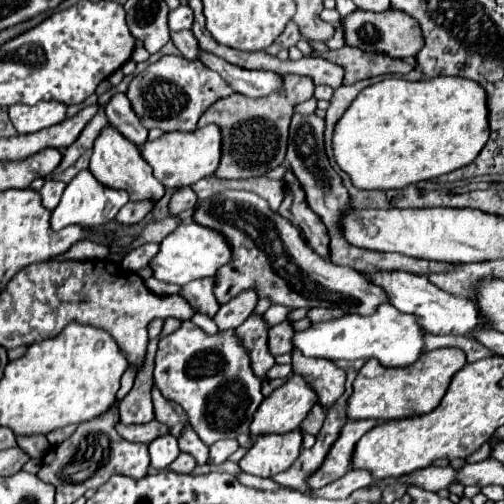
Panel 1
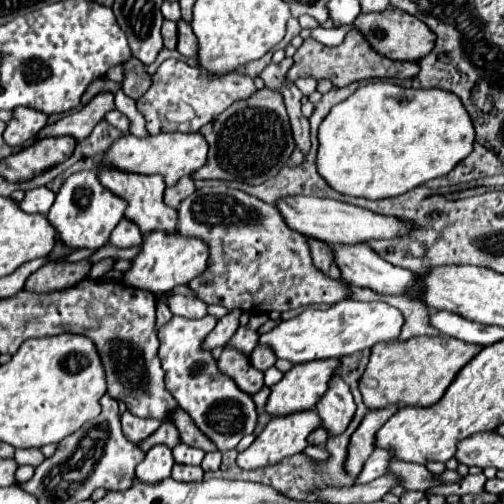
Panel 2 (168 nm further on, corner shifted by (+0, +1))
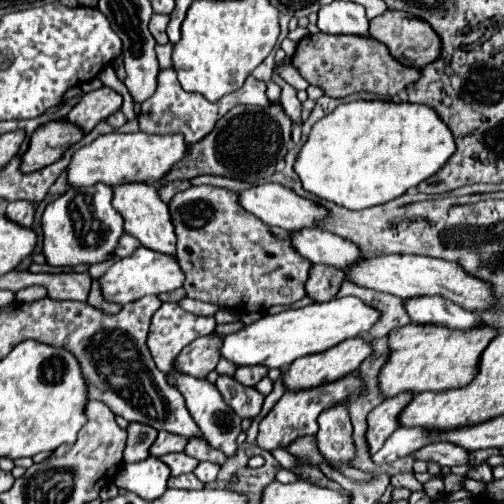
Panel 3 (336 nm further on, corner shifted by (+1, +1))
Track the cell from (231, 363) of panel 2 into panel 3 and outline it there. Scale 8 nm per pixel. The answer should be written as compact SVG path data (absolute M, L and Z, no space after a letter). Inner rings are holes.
M219 376L215 382L217 390L223 396L223 402L233 408L233 412L241 418L255 418L261 412L263 396L257 394L255 388L241 386L239 382L233 382L231 376Z

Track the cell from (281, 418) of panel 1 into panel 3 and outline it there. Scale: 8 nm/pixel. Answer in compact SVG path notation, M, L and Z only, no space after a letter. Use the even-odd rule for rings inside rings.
M349 338L333 346L333 350L325 350L325 354L311 354L309 358L299 358L289 366L283 376L287 390L313 388L323 382L333 382L353 370L373 352L371 342L365 338Z

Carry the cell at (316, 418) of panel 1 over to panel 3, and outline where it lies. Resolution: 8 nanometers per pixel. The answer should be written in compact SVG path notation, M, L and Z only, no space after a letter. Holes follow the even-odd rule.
M301 436L297 440L293 440L287 446L287 452L293 454L297 458L297 466L293 468L293 474L297 474L299 480L303 482L311 482L329 490L341 490L341 486L333 480L329 480L321 470L321 456L317 454L317 440L315 436Z

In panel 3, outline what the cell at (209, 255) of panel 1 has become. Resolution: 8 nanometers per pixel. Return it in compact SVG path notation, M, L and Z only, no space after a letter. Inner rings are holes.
M139 246L135 250L133 256L117 260L97 282L101 288L101 294L107 302L115 302L115 304L127 304L127 302L135 302L143 296L159 296L161 292L171 292L183 286L185 276L181 274L181 268L177 266L175 256L165 256L165 254L157 254L153 250L147 250L143 246Z

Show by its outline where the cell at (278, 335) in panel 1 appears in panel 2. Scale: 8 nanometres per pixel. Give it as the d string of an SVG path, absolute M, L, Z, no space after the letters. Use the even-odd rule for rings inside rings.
M258 344L256 348L254 348L254 352L250 354L250 358L252 358L252 364L258 368L258 370L266 370L266 368L270 368L270 366L274 366L276 364L276 354L274 354L274 350L270 348L270 346L266 346L266 344Z

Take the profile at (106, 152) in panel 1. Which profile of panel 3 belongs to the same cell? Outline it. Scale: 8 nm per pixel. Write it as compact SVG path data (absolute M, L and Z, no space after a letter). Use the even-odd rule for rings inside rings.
M129 184L129 186L115 186L113 188L113 208L123 216L125 220L125 232L135 236L141 246L175 256L175 232L169 216L167 204L159 198L157 188L151 184Z

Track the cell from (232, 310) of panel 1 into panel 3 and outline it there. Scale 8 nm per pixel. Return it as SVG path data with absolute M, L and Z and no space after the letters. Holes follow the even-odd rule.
M209 334L209 336L193 340L175 358L173 370L179 372L179 374L189 374L193 378L207 378L207 374L211 370L215 370L215 366L219 362L219 358L217 358L217 338L219 336Z

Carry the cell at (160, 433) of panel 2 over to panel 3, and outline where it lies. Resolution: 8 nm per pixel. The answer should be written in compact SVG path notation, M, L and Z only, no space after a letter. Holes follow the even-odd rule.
M159 432L157 440L151 446L151 456L163 456L169 452L183 452L187 444L187 438L181 438L177 434L169 434L169 432Z

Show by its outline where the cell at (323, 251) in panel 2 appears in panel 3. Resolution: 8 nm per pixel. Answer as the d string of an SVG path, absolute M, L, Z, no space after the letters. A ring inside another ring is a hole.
M313 264L309 270L309 280L305 282L307 296L315 302L329 302L337 296L343 282L343 274L339 268Z

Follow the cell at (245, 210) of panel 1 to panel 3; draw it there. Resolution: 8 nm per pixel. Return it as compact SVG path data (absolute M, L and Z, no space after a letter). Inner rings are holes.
M191 186L169 202L171 222L177 234L177 262L185 274L183 288L189 298L233 308L237 312L261 312L275 304L293 304L305 296L305 280L311 262L289 246L289 232L265 226L259 218L237 206L231 190L215 186Z

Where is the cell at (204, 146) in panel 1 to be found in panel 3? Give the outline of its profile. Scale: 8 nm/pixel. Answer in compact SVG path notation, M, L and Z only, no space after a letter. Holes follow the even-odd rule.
M143 132L135 134L103 134L95 138L91 144L81 146L69 166L67 166L67 184L71 188L81 188L81 186L95 186L97 182L103 182L107 186L119 186L119 184L129 184L129 182L157 182L159 178L169 172L169 168L179 162L185 156L185 140L181 134L177 136L149 136Z

